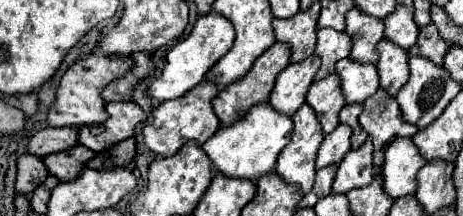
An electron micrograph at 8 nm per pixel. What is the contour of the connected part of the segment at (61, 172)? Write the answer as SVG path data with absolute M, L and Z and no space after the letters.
M74 145L66 151L46 155L42 161L50 175L58 177L60 181L70 181L70 179L78 177L78 173L84 169L84 163L92 157L94 157L94 151L90 151L84 145Z

